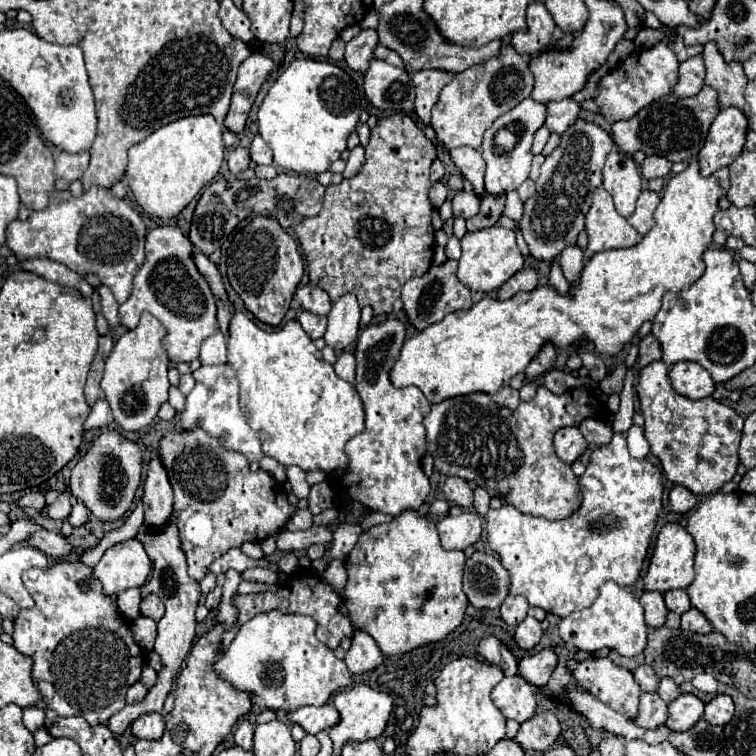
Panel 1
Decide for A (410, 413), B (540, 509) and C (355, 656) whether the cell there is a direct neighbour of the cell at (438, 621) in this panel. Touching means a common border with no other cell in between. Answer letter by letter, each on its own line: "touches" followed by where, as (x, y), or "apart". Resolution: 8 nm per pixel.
A: touches (404, 511)
B: apart
C: touches (372, 639)

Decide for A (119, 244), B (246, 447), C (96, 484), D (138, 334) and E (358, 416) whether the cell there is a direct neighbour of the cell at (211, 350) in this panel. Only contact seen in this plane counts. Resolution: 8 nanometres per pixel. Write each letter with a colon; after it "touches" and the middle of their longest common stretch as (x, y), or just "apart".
A: apart
B: touches (214, 364)
C: apart
D: apart
E: touches (226, 349)

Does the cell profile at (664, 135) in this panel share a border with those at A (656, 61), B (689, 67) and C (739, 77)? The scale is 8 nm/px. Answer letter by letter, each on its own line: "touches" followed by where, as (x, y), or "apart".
A: touches (642, 108)
B: touches (688, 96)
C: touches (715, 92)

